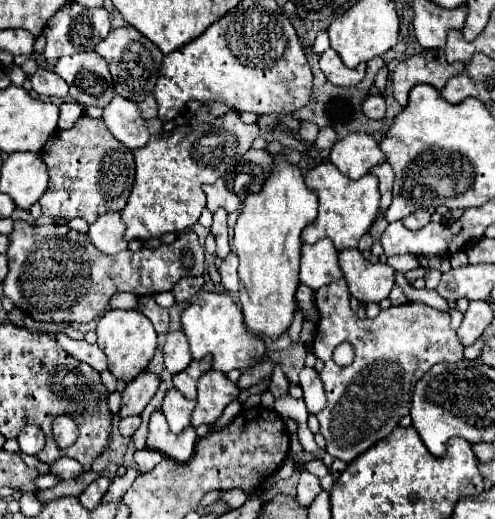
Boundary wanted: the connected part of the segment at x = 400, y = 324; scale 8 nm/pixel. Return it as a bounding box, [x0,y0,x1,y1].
[314,279,462,463]

